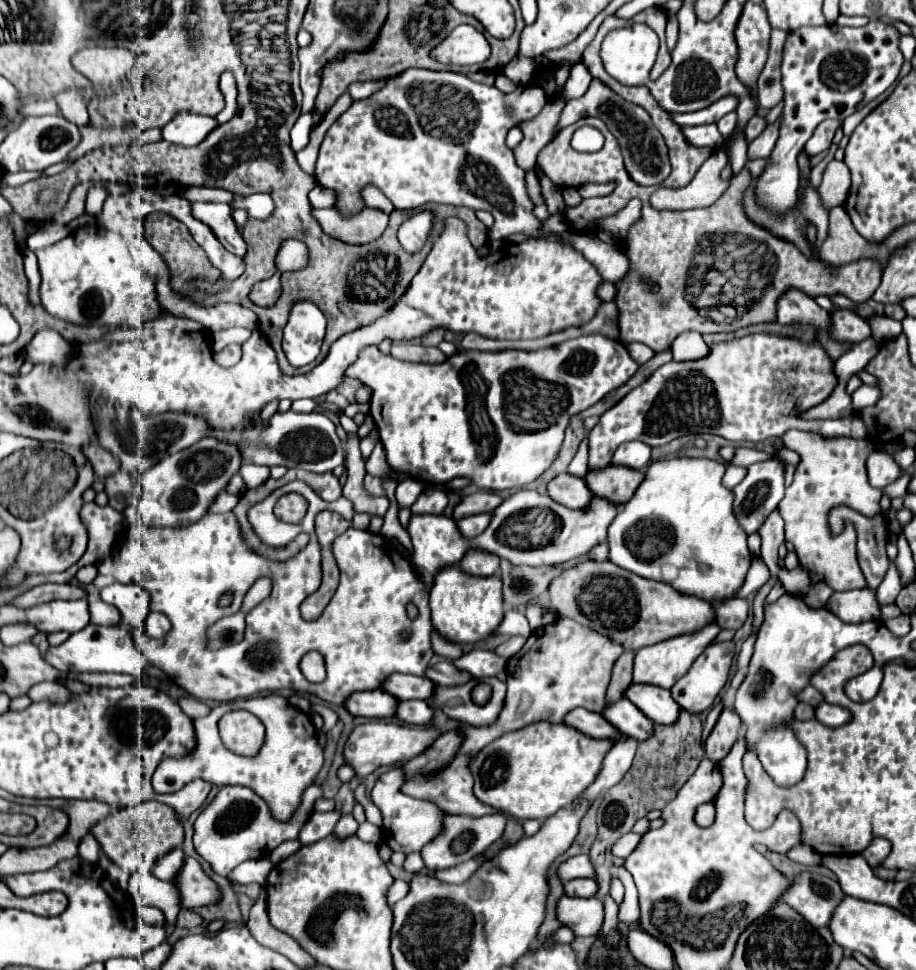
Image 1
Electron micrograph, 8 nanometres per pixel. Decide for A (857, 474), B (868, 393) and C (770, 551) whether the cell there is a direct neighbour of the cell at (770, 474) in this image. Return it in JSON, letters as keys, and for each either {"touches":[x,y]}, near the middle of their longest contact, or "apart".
{"A":{"touches":[795,452]},"B":"apart","C":{"touches":[766,518]}}

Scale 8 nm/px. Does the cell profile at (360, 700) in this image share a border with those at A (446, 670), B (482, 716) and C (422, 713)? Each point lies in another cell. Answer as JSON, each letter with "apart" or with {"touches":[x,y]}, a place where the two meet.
{"A":"apart","B":"apart","C":{"touches":[396,709]}}

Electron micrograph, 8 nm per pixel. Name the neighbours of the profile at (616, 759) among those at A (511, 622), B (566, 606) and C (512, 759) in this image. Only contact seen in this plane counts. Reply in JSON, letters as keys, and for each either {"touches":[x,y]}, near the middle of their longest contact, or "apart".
{"A":"apart","B":"apart","C":{"touches":[599,769]}}

